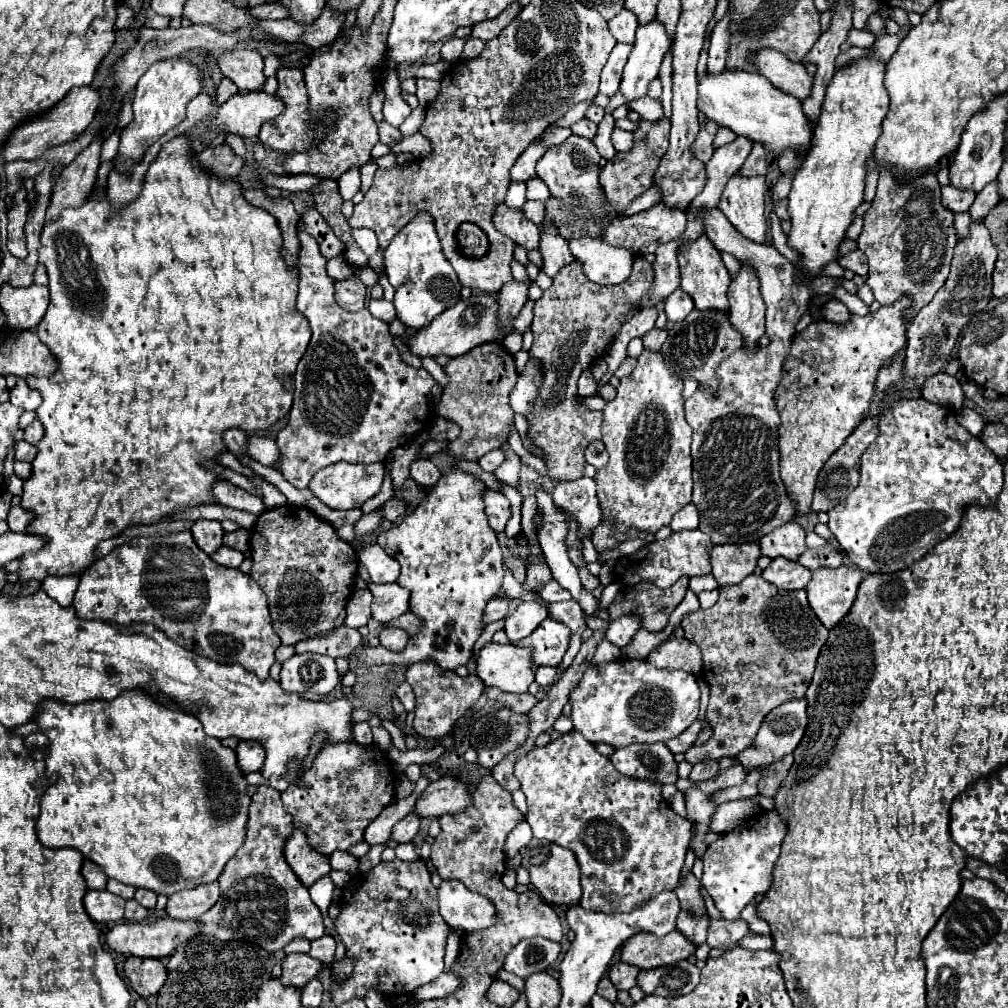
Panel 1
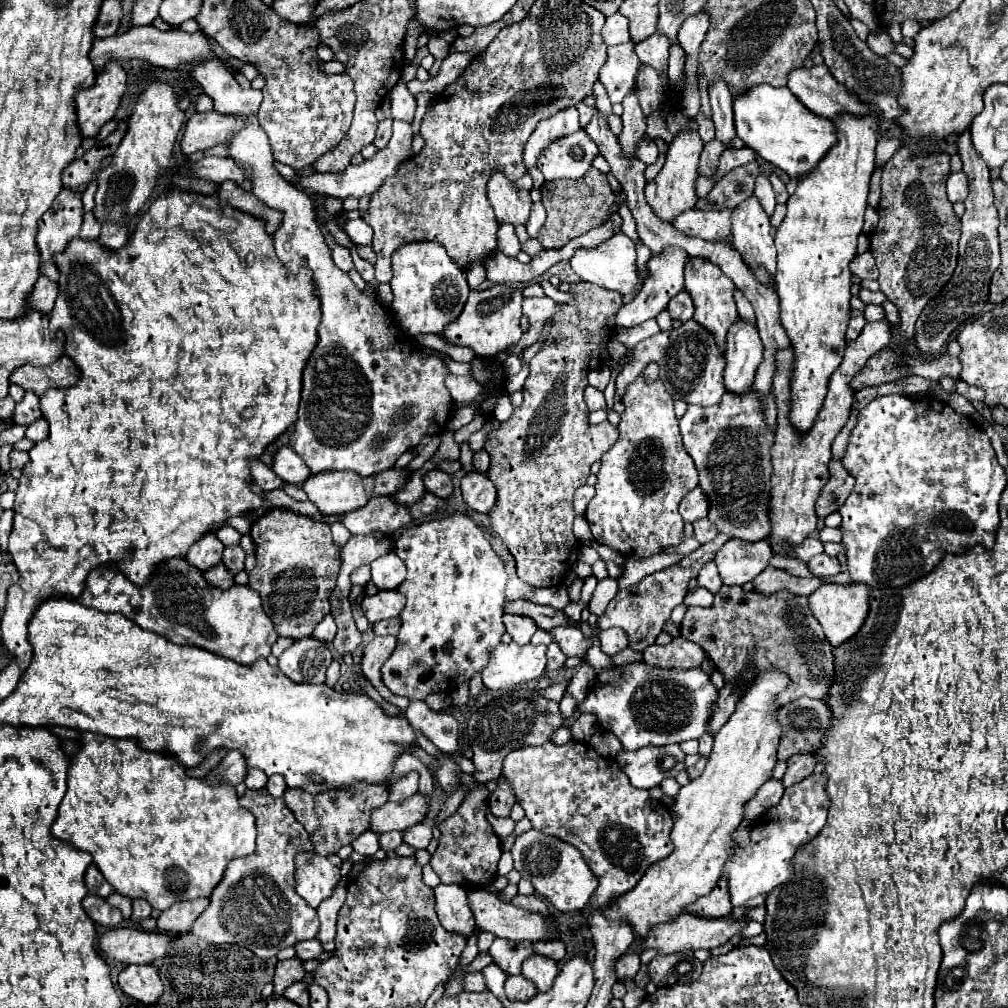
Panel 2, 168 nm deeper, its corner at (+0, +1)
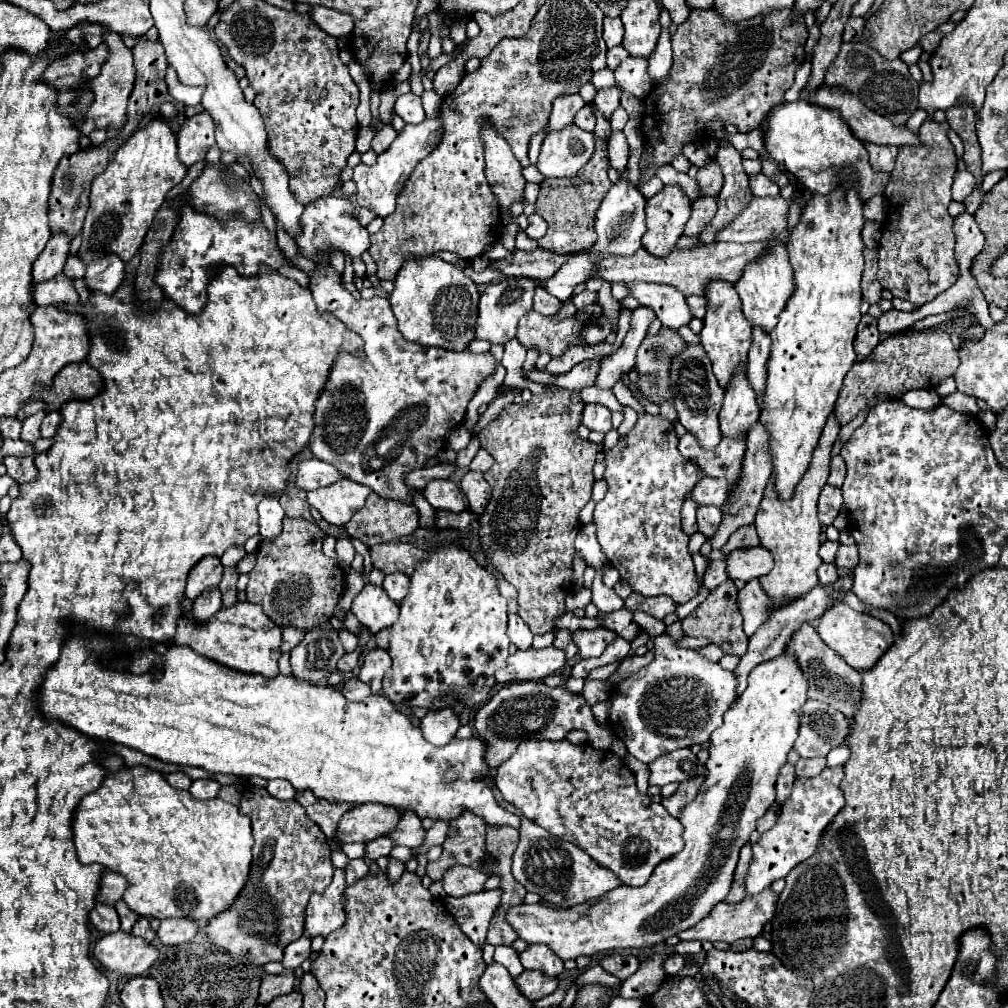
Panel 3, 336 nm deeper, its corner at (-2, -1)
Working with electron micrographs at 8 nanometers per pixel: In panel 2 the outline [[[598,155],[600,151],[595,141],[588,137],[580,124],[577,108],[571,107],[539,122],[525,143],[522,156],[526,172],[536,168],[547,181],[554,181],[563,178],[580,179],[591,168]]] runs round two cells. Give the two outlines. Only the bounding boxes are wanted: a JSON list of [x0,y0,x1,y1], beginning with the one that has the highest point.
[[522,107,581,172],[536,127,599,181]]

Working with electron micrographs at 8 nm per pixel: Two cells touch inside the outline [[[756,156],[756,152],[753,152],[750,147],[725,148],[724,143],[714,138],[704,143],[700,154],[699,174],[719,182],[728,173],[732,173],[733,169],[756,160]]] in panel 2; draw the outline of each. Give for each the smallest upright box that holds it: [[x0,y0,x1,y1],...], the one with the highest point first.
[[699,138,725,178],[711,146,756,182]]

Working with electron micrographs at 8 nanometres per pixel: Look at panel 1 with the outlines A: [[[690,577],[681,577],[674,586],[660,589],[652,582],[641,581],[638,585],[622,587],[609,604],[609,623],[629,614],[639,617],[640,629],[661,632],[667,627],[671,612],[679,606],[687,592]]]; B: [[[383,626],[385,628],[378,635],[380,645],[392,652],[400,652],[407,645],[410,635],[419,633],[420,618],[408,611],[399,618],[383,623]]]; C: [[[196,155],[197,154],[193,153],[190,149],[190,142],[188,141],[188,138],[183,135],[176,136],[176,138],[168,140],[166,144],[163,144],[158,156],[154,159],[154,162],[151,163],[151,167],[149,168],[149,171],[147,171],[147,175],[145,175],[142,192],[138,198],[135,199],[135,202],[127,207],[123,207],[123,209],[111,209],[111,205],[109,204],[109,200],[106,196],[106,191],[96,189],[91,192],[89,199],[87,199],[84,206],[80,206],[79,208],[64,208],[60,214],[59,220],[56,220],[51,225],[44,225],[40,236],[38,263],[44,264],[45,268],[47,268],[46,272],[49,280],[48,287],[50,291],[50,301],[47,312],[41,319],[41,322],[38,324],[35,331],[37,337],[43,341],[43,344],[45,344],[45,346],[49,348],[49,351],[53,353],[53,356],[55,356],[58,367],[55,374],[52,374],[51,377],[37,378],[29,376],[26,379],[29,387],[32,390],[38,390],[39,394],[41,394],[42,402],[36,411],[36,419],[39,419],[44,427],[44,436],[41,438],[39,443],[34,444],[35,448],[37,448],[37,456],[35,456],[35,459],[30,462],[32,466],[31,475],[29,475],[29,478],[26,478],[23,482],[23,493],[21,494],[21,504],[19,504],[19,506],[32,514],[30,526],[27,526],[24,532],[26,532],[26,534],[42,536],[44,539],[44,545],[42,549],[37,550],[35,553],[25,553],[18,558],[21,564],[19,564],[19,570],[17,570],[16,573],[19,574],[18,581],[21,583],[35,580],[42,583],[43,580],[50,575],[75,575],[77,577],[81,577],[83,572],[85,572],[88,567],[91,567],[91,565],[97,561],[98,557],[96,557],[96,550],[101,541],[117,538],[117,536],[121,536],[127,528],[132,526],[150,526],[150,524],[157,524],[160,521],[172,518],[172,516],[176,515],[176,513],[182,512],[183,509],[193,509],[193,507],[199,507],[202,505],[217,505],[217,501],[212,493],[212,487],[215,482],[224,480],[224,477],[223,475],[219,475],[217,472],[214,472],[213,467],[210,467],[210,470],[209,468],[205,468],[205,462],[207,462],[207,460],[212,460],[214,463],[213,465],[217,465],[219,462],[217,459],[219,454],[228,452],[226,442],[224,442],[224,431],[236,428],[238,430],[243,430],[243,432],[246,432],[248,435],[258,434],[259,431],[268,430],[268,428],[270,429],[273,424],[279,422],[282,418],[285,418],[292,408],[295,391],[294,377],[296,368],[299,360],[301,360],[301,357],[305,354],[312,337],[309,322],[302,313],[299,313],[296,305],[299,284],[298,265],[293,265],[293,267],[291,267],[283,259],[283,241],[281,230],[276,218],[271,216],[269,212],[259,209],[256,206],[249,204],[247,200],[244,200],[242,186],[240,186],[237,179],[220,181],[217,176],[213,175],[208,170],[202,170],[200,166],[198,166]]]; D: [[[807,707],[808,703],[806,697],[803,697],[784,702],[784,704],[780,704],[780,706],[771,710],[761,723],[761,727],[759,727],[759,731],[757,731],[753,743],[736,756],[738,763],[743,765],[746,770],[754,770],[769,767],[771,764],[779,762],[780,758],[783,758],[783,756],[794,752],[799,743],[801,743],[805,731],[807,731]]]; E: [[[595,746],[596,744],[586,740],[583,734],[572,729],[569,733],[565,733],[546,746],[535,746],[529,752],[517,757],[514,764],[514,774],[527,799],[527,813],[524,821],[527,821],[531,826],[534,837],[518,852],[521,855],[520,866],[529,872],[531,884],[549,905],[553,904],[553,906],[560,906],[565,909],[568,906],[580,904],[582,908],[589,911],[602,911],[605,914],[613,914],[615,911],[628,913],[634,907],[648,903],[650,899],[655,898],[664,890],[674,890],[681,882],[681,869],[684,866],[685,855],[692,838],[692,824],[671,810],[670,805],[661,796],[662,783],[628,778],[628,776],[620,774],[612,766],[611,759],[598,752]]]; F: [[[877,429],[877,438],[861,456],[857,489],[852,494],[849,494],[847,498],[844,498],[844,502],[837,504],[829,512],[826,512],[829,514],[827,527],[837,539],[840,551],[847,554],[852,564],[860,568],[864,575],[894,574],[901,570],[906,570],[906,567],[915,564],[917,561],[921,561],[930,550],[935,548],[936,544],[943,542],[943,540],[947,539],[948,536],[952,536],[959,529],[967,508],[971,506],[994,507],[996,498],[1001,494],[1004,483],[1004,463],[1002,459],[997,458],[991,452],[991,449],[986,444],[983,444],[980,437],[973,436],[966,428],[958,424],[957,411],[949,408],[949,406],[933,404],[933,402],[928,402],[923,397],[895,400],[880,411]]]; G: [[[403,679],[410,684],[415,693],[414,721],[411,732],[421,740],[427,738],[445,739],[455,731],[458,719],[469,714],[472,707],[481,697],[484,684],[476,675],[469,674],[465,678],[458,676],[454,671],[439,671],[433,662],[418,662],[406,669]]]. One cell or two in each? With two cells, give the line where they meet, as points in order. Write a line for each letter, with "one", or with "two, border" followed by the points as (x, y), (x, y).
A: one
B: two, border (385, 627), (400, 627), (409, 635)
C: one
D: one
E: two, border (534, 838), (552, 841), (574, 854), (582, 890), (579, 903)
F: one
G: one

